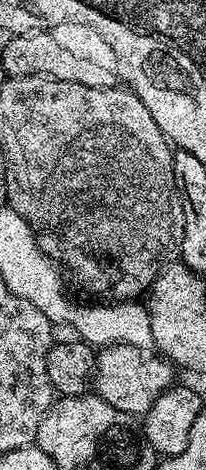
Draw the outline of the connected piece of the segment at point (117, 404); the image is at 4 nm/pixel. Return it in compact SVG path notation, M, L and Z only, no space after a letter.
M118 343L112 347L104 347L96 354L93 391L100 399L113 405L113 409L121 409L121 413L142 417L149 409L153 409L153 401L157 401L157 397L164 395L176 382L175 374L177 374L176 368L162 354L154 350L142 351L133 343Z

